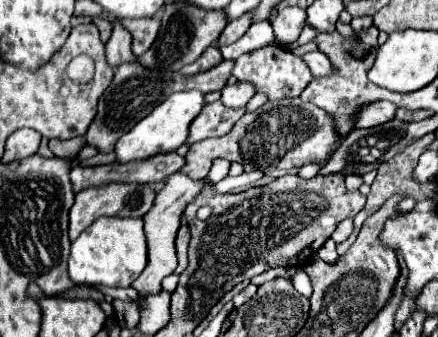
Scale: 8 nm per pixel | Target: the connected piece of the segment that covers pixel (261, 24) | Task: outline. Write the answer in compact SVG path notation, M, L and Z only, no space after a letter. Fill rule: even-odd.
M258 21L258 23L252 23L250 29L238 41L234 41L232 45L220 47L220 51L224 59L236 59L244 53L252 53L254 49L262 49L268 45L274 45L272 25L268 21Z

